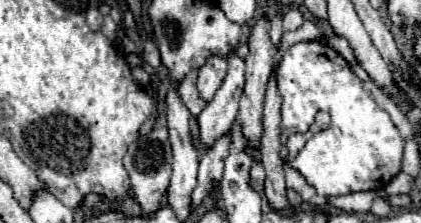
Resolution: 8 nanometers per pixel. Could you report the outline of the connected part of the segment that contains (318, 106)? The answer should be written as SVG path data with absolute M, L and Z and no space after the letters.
M305 41L289 47L285 57L277 69L277 89L283 97L281 103L281 157L287 157L287 137L293 133L307 133L313 125L313 117L317 111L327 111L331 115L331 123L327 129L313 135L305 147L297 153L291 165L317 189L319 195L347 195L355 191L383 189L399 171L403 157L403 139L395 129L389 115L377 107L371 95L361 87L361 79L351 71L349 63L331 47L321 45L319 41Z

